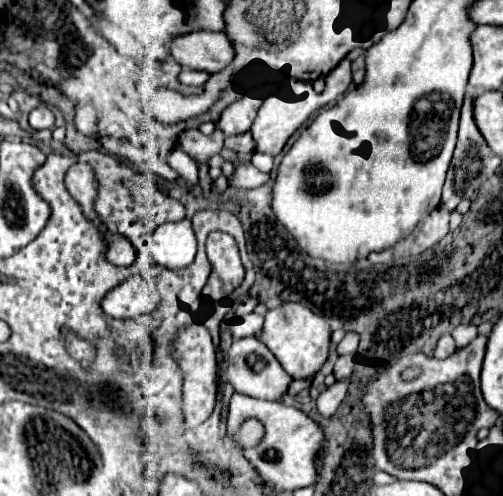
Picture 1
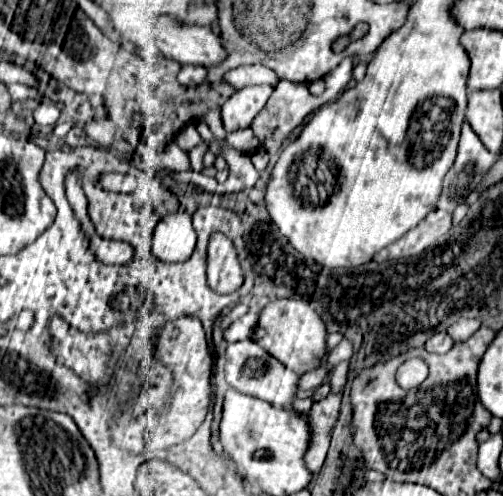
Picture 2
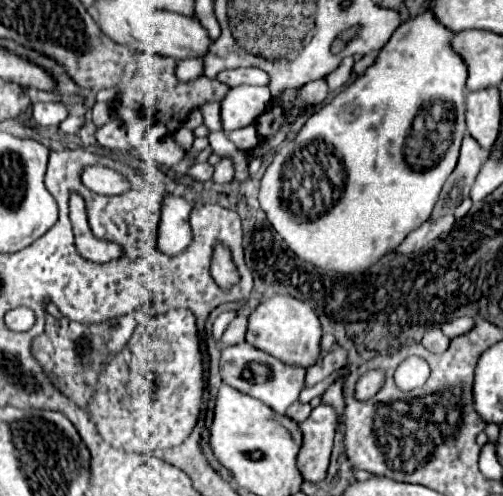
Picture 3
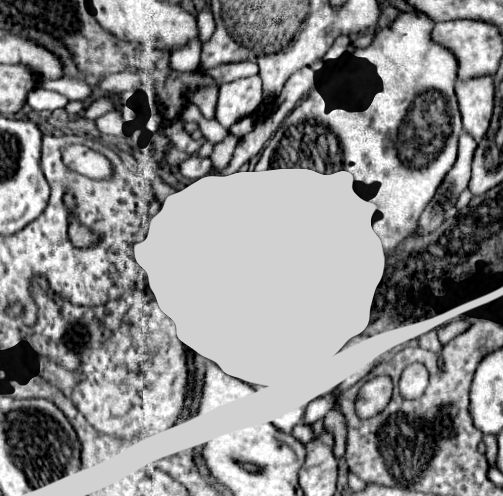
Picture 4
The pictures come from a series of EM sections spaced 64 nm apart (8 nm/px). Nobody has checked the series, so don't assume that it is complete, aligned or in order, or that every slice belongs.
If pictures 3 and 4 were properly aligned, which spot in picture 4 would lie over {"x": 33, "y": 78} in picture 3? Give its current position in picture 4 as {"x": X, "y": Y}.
{"x": 27, "y": 66}

